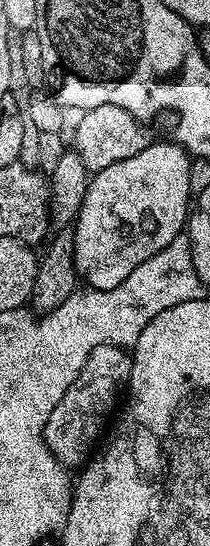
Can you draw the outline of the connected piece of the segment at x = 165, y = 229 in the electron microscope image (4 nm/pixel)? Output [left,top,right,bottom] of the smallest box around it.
[72,140,193,289]

